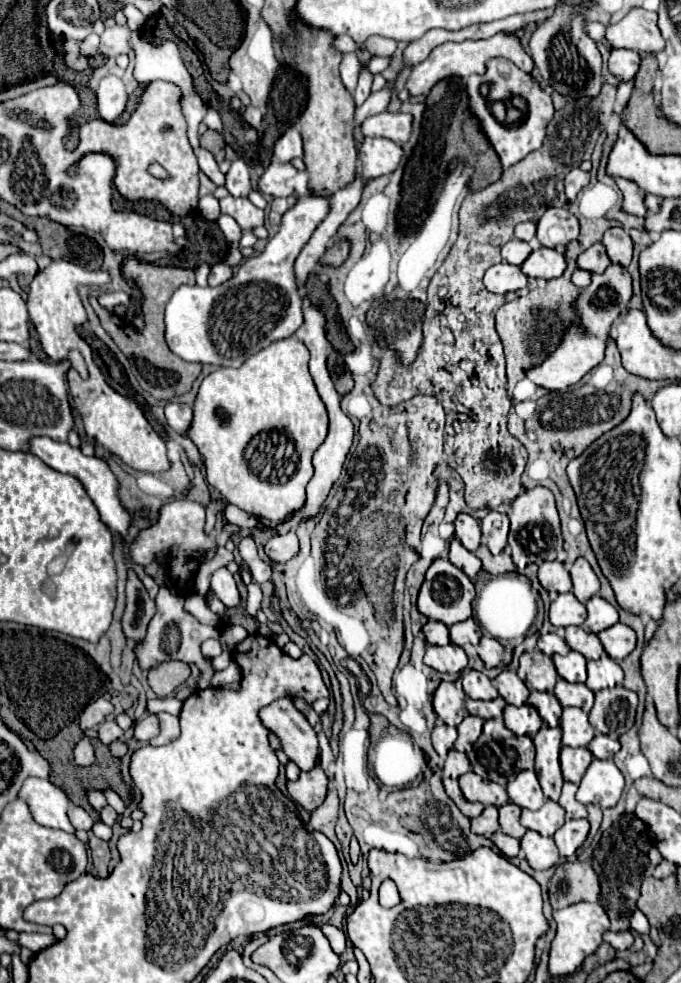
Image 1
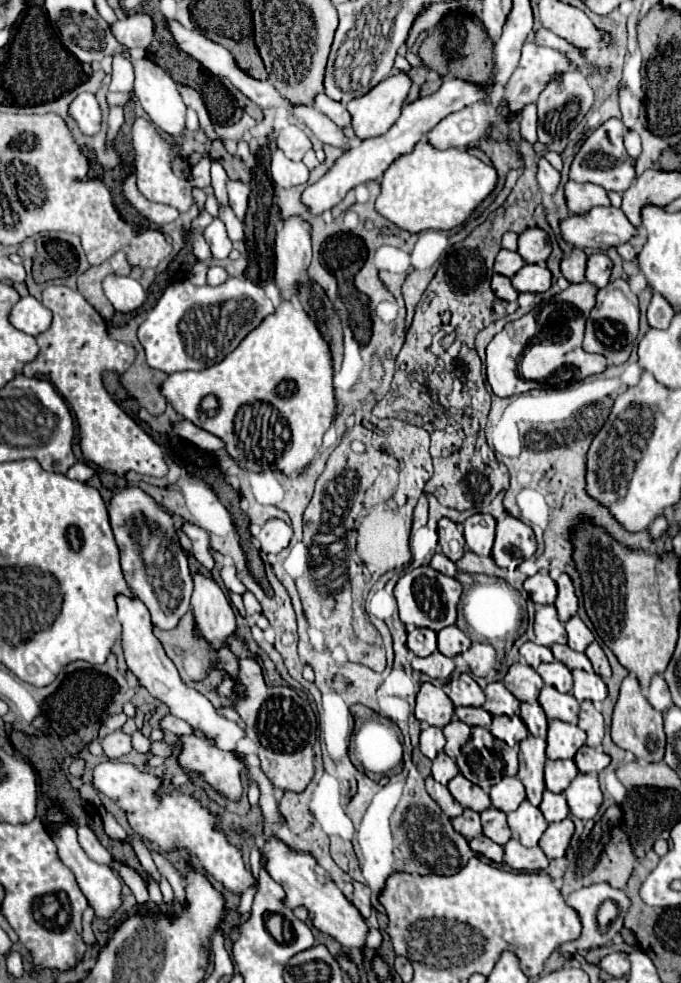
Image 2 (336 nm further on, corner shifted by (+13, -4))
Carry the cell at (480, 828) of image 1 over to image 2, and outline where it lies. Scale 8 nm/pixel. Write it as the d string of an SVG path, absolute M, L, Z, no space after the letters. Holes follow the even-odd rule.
M465 809L465 813L461 817L455 817L451 823L453 823L455 831L459 831L467 841L471 841L483 833L479 813L471 811L471 809Z

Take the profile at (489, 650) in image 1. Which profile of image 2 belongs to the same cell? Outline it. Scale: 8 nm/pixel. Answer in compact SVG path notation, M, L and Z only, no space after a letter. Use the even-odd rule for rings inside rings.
M473 643L469 651L463 653L463 659L475 677L487 677L495 665L495 649L489 643Z

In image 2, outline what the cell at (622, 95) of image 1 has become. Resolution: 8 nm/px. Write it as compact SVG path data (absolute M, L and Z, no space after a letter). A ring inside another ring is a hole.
M627 129L627 133L625 133L625 147L627 147L627 153L631 157L639 157L641 141L639 141L639 135L633 129Z

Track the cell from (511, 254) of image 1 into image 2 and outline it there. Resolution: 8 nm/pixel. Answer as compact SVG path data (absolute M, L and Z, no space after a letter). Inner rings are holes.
M501 249L497 259L495 259L495 273L505 275L505 277L513 277L523 265L525 265L525 261L523 261L523 257L519 253Z

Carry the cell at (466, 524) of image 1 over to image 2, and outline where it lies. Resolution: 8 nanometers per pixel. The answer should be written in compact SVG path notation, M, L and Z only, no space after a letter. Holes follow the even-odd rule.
M451 519L439 521L439 547L451 561L459 561L465 553L465 537Z

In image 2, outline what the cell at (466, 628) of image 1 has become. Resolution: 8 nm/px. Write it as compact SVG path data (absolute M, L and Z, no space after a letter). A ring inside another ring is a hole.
M451 625L451 627L445 627L437 633L437 645L439 645L439 651L447 657L455 657L459 653L465 653L471 645L471 639L457 627L457 625Z

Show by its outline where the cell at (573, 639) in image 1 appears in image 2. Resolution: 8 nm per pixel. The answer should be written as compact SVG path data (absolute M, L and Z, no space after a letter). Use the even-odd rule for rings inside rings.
M551 645L551 651L557 661L567 665L569 669L583 669L583 671L593 671L591 661L587 659L585 653L573 651L569 645Z

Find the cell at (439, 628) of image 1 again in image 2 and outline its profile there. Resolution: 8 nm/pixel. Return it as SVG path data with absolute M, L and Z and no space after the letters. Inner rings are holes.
M411 629L407 633L407 647L419 657L427 657L437 649L437 633L431 629Z

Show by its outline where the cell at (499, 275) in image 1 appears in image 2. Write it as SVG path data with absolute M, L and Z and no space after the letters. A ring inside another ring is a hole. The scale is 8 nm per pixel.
M499 273L493 275L493 279L491 279L491 289L493 289L493 293L495 293L499 299L505 299L505 301L515 301L517 295L519 295L519 293L513 289L511 279L505 277L505 275L499 275Z

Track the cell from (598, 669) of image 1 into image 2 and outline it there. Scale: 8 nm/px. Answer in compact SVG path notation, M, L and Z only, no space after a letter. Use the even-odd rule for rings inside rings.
M575 669L573 671L573 695L577 701L593 701L593 703L601 703L607 697L607 685L603 683L603 679L597 673L587 673L583 669Z

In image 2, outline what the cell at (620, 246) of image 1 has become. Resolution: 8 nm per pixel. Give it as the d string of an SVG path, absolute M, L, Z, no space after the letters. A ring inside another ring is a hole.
M595 253L595 255L591 255L587 259L585 279L601 289L601 287L605 287L609 283L611 269L613 269L613 261L605 253Z

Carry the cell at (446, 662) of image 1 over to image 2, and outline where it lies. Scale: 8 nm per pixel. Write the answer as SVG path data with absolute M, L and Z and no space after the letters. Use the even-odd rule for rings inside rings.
M435 651L431 653L429 657L413 657L411 659L411 665L415 671L421 671L433 679L441 679L441 681L447 681L451 671L455 669L455 663L451 657L445 657L443 653Z

